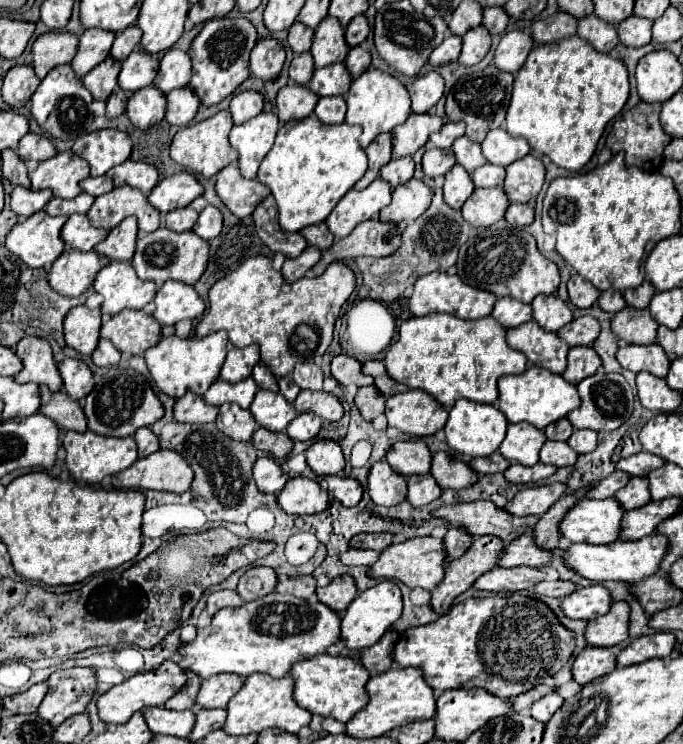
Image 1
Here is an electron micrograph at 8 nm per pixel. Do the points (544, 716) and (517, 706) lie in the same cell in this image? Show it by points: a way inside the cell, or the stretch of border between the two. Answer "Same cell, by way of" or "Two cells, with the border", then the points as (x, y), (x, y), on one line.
Two cells, with the border (528, 712), (530, 706), (536, 700), (540, 700), (540, 698), (555, 691)

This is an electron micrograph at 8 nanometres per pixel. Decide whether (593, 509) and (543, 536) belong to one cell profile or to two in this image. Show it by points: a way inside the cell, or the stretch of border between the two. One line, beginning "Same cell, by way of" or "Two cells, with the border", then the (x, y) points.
Two cells, with the border (561, 536), (558, 528), (560, 520), (562, 520), (570, 508), (574, 507), (575, 501), (580, 496), (585, 497)

